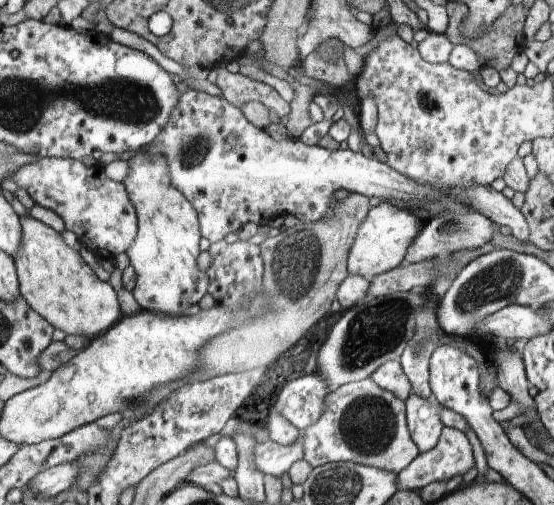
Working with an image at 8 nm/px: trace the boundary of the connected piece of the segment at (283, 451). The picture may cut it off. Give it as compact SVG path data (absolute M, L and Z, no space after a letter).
M304 434L292 444L284 446L274 441L258 443L256 446L256 466L266 475L281 477L290 470L290 466L298 460L305 460Z

